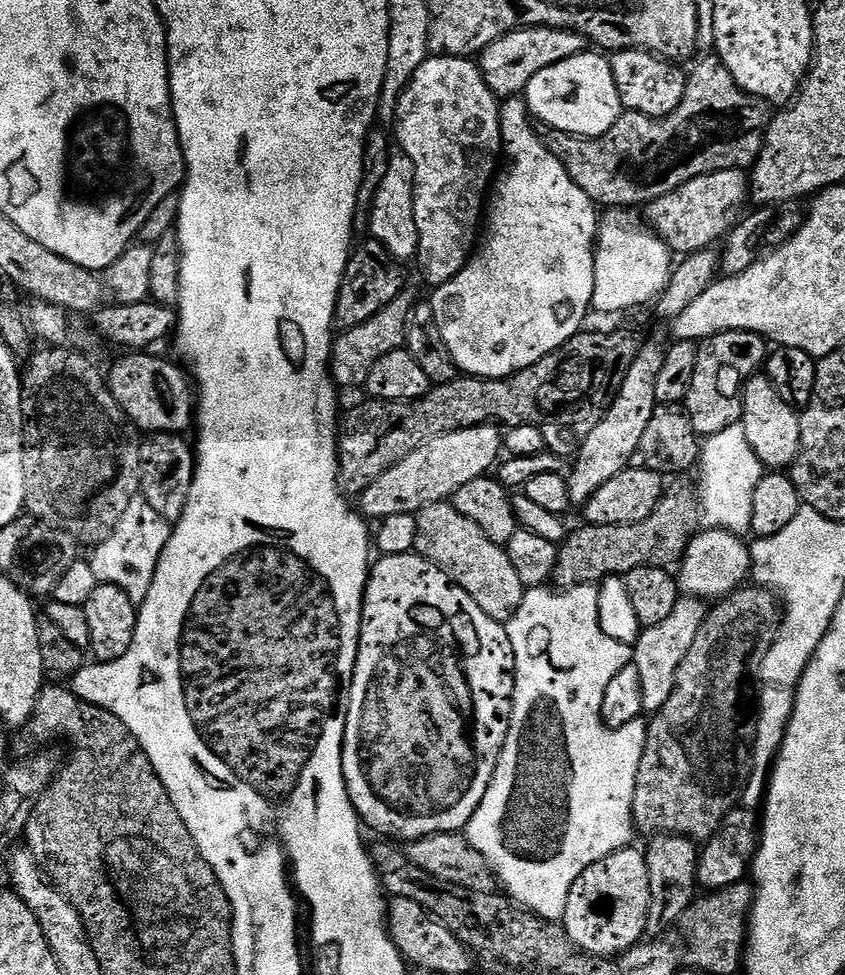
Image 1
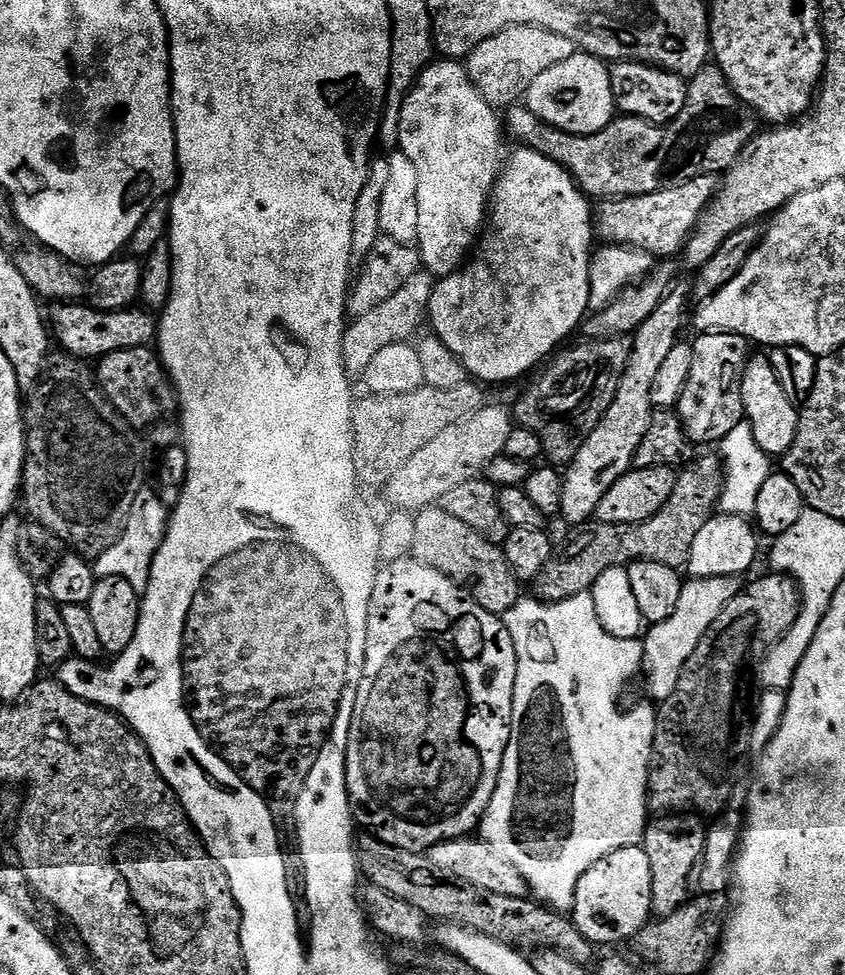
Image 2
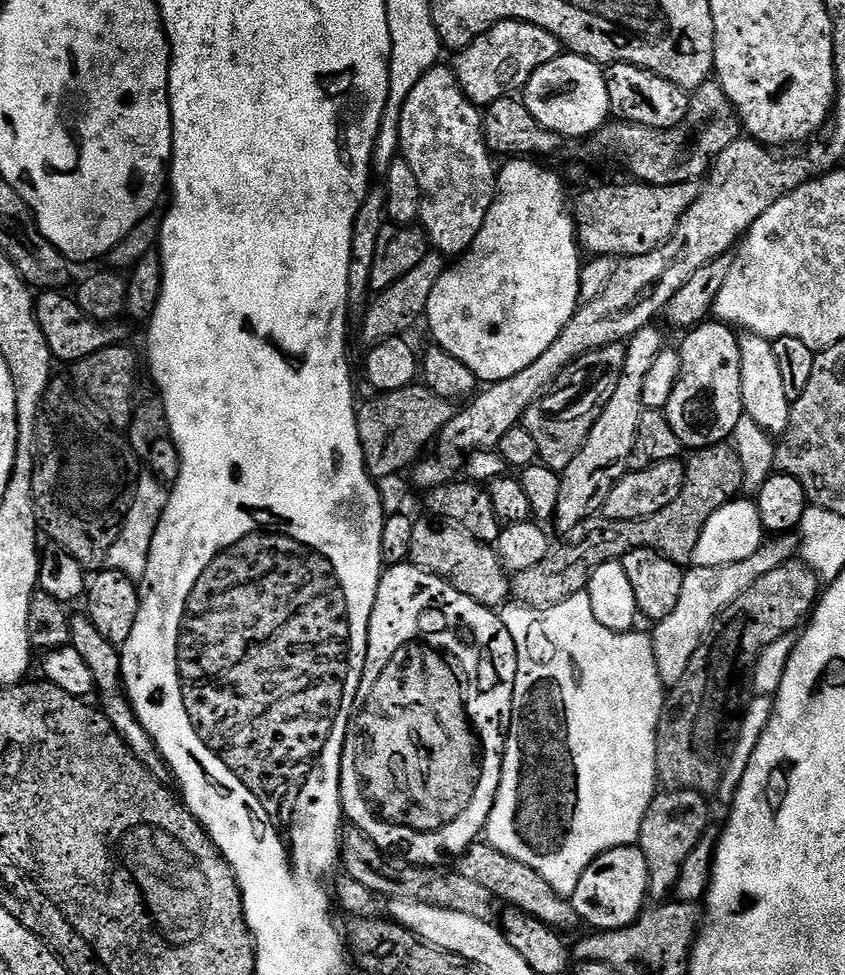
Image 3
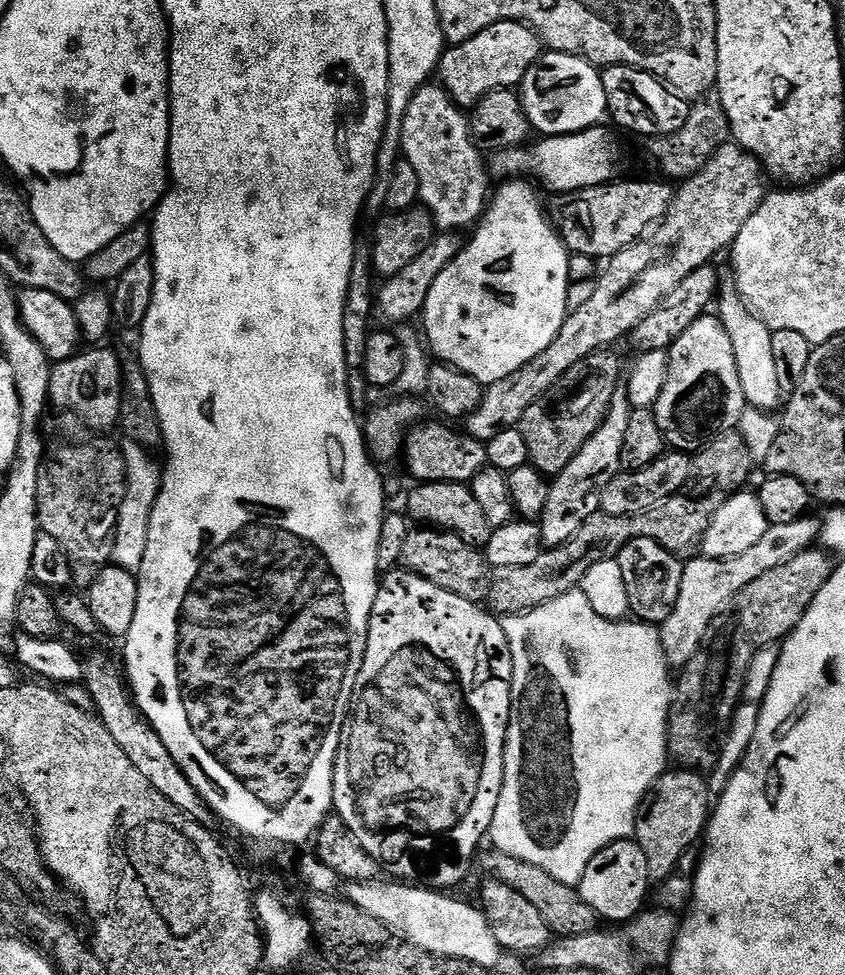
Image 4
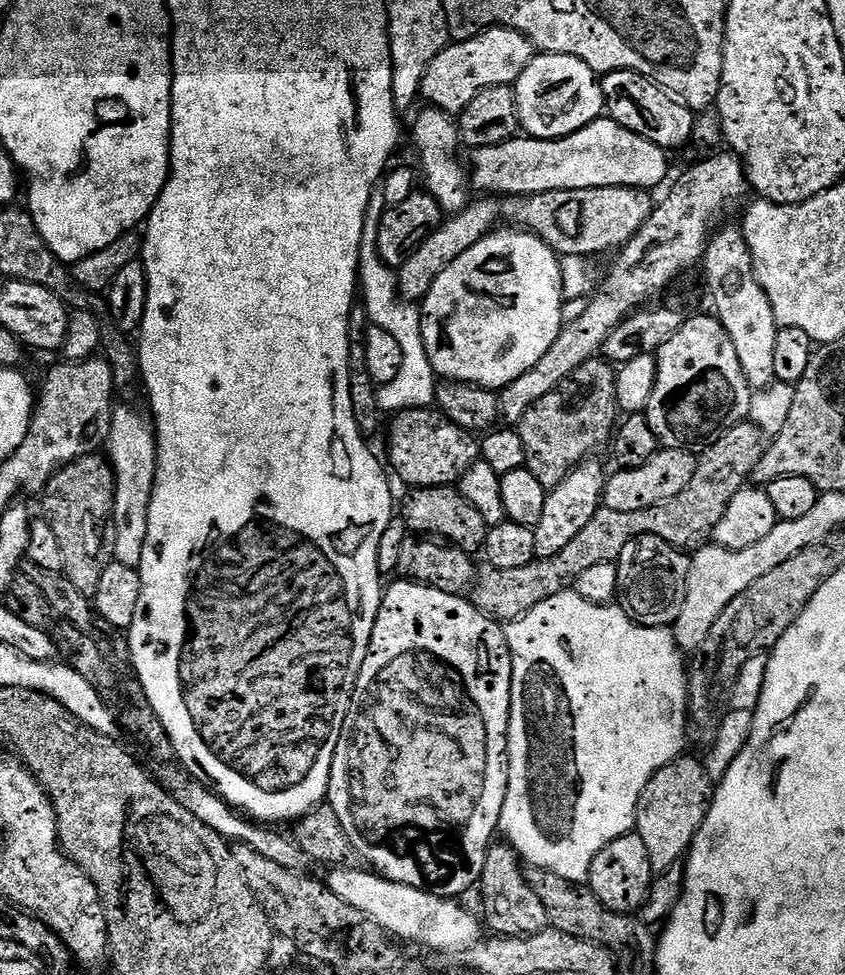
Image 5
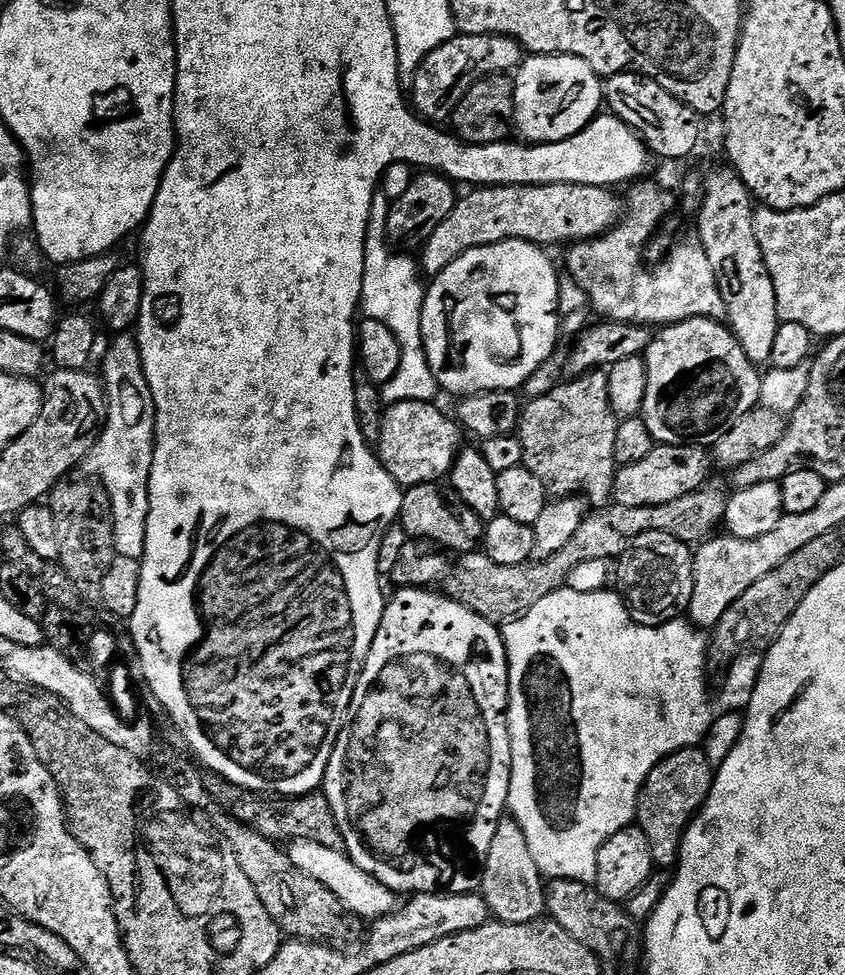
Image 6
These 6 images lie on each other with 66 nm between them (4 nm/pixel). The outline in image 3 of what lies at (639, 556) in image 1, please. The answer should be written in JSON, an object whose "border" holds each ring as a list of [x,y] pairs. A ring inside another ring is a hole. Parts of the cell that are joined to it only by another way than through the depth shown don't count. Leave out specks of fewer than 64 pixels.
{"border":[[[728,442],[693,451],[689,456],[692,457],[686,460],[682,494],[678,494],[670,506],[641,520],[608,520],[602,514],[591,516],[586,522],[574,526],[557,548],[556,545],[549,547],[546,558],[542,558],[538,566],[530,566],[530,570],[522,570],[511,577],[511,599],[525,608],[558,606],[574,598],[574,594],[585,591],[598,566],[611,560],[623,561],[630,550],[639,548],[654,550],[681,566],[691,565],[702,526],[710,522],[714,510],[741,495],[744,471],[740,455]]]}

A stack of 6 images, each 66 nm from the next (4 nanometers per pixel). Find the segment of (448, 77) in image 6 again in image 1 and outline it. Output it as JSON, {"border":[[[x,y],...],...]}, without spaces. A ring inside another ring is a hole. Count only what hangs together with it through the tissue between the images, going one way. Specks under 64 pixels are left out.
{"border":[[[521,28],[508,32],[502,38],[490,42],[484,51],[479,53],[478,63],[480,72],[484,75],[486,86],[497,98],[520,96],[534,78],[542,70],[562,62],[566,58],[581,56],[589,51],[590,41],[580,32],[568,32],[564,28]]]}

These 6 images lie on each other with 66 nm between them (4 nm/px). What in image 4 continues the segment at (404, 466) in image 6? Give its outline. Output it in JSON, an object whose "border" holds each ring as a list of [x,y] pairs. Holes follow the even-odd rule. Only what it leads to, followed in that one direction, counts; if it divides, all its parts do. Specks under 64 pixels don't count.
{"border":[[[425,422],[408,433],[402,449],[402,460],[408,463],[408,472],[413,481],[437,484],[451,480],[454,484],[468,484],[483,468],[489,467],[488,445],[463,431],[455,432],[447,423]]]}

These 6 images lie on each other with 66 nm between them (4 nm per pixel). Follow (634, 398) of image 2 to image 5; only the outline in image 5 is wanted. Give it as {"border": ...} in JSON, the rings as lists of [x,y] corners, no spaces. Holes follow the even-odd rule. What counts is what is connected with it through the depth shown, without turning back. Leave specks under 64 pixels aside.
{"border":[[[592,458],[583,464],[577,464],[560,485],[549,491],[542,519],[534,530],[537,557],[558,554],[558,550],[563,550],[586,527],[586,522],[590,522],[590,518],[594,518],[596,511],[602,507],[605,483],[606,471],[596,458]]]}

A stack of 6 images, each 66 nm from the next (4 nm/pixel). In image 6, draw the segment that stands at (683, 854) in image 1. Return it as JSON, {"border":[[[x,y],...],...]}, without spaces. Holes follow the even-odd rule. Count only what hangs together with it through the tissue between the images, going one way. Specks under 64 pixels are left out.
{"border":[[[700,746],[672,752],[650,770],[636,799],[635,823],[642,834],[646,834],[646,842],[650,842],[652,863],[657,869],[671,869],[680,859],[680,840],[688,823],[704,807],[712,789],[713,775],[714,765]]]}

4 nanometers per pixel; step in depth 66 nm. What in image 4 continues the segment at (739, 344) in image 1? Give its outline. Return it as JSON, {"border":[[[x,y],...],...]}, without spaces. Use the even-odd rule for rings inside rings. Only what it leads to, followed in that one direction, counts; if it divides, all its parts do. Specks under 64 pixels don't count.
{"border":[[[712,314],[698,318],[667,354],[666,386],[654,409],[665,445],[677,452],[695,454],[716,437],[739,429],[746,407],[742,382],[738,379],[738,362],[734,362],[734,345],[719,318]]]}

